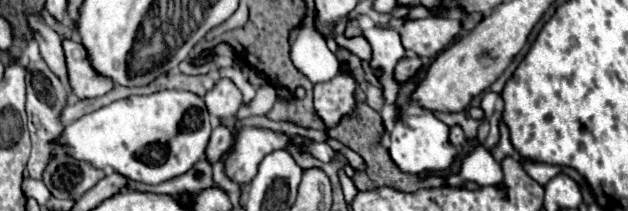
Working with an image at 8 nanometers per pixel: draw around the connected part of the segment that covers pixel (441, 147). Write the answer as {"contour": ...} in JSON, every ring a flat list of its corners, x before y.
{"contour":[[422,112,414,116,404,116,396,122,390,132,388,154,392,162,406,174,420,174,420,172,440,172,450,168,456,158,456,148,448,140,450,128,440,122,432,112]]}

